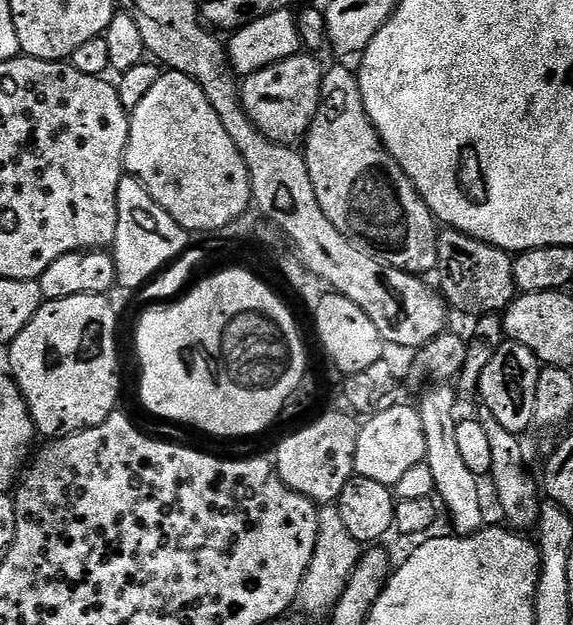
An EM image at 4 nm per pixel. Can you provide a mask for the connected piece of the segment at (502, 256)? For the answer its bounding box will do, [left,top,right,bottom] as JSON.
[436,229,519,316]

